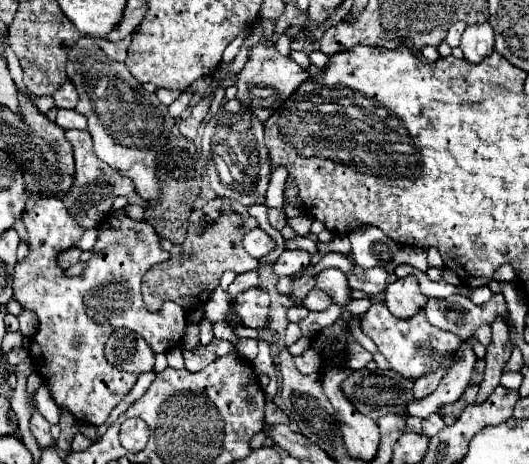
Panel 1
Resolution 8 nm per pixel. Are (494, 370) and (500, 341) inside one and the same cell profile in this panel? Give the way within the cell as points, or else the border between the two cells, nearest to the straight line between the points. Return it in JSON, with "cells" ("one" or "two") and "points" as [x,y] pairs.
{"cells":"one","points":[[501,356]]}

